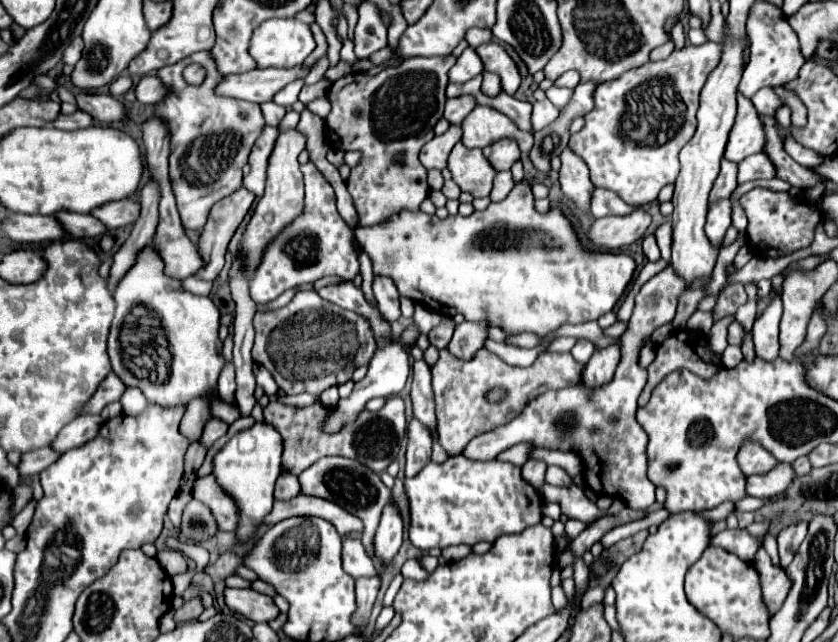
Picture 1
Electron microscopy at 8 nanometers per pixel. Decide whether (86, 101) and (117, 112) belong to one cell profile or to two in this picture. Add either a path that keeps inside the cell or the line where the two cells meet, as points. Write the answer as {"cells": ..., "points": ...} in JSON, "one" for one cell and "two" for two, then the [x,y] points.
{"cells":"one","points":[[100,112]]}

